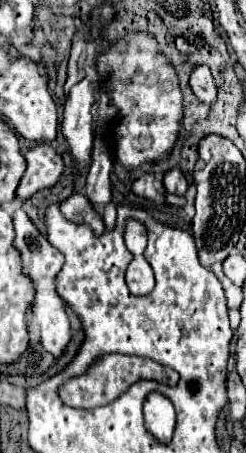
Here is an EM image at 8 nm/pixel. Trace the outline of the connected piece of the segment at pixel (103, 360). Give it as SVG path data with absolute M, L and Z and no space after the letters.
M108 354L108 356L100 356L90 368L88 372L84 372L82 376L74 376L70 380L66 380L60 388L58 388L58 396L64 404L68 406L76 406L76 408L96 408L102 404L112 402L114 398L118 398L120 394L124 394L124 390L128 390L132 384L142 382L142 380L156 380L160 384L168 384L174 386L178 384L178 374L172 368L160 366L152 360L146 358L136 358L136 356L120 356L120 354Z

